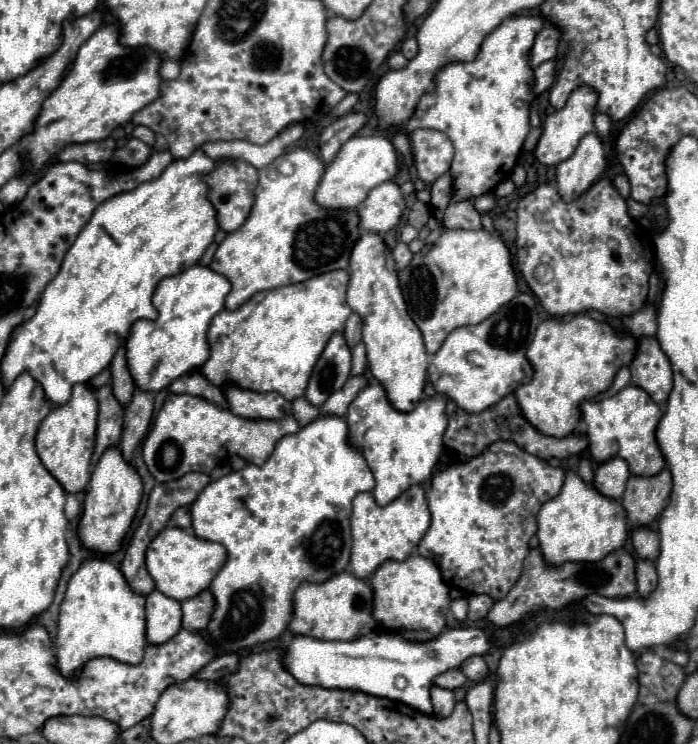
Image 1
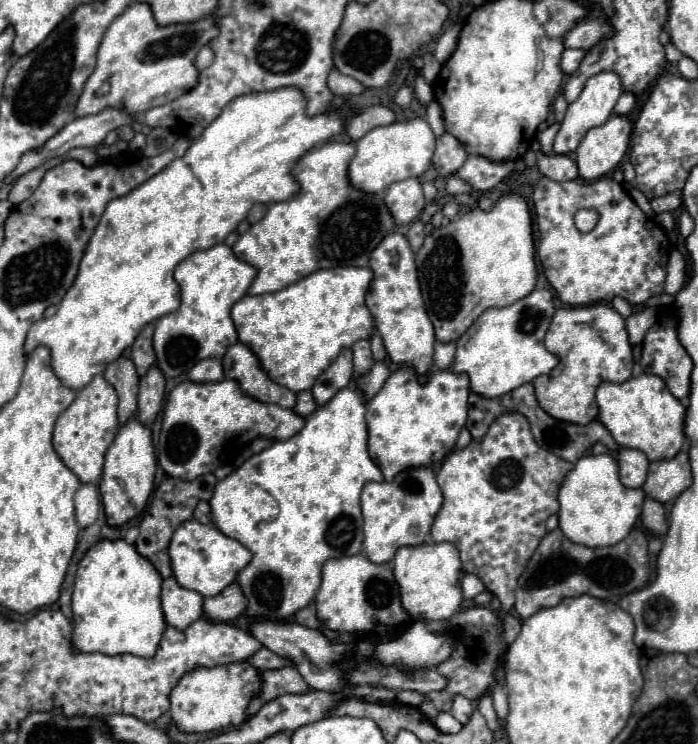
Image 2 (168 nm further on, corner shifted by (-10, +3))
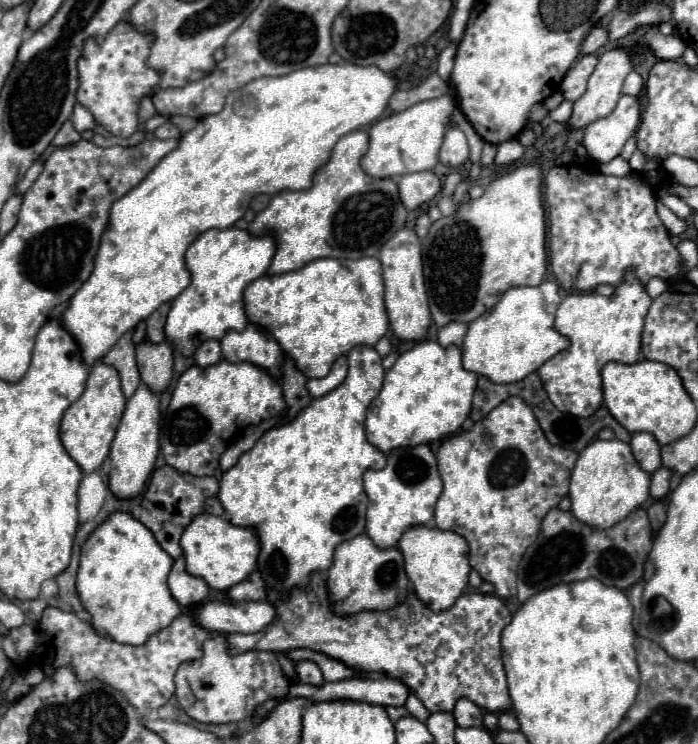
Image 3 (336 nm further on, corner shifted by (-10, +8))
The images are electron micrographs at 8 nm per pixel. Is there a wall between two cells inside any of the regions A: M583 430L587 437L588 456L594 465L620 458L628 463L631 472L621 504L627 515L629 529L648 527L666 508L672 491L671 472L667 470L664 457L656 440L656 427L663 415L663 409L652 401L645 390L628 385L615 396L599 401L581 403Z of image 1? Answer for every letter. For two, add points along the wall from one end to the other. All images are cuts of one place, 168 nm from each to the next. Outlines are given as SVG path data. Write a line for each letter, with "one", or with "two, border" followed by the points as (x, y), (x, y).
A: two, border (665, 465), (654, 475), (631, 475)

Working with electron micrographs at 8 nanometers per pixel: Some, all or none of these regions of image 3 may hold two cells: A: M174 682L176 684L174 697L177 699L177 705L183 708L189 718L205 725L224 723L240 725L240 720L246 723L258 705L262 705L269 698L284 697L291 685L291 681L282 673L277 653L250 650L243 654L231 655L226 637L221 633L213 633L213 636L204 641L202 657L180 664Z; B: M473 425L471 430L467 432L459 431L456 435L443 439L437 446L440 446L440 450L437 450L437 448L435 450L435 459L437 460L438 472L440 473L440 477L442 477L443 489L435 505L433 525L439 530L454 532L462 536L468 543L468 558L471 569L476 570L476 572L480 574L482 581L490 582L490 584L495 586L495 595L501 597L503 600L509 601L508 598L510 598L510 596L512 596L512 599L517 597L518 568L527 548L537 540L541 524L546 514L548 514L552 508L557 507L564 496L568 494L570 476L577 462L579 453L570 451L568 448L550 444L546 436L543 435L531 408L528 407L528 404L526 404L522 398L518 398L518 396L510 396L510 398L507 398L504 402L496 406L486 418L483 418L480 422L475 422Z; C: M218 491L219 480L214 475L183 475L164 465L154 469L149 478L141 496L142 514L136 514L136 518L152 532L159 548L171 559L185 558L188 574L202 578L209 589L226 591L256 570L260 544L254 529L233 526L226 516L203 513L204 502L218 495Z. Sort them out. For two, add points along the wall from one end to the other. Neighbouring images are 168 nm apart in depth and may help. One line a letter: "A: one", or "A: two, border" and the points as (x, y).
A: one
B: one
C: two, border (203, 513), (198, 513), (185, 526), (179, 538), (178, 543), (183, 556)

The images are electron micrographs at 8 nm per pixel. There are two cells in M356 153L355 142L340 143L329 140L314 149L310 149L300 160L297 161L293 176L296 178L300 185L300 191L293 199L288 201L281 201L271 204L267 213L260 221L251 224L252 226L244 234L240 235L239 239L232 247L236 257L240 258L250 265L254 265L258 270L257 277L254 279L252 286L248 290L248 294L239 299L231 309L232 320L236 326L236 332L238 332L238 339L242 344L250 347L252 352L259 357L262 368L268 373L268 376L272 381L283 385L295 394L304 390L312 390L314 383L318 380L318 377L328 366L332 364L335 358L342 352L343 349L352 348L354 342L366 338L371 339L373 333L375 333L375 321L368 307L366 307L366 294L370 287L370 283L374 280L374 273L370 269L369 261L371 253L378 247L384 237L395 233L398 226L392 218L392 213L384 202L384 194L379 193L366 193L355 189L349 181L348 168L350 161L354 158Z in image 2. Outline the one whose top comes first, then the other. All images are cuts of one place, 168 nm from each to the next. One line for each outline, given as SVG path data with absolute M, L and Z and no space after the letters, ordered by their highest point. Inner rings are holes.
M329 140L310 149L300 157L293 170L293 176L300 185L298 195L288 201L271 204L264 218L251 224L250 229L240 235L232 247L236 257L254 265L258 270L248 294L273 293L320 269L343 266L367 267L371 253L382 239L397 231L398 226L384 202L384 194L366 193L350 184L348 168L355 153L356 144L353 141L340 143Z
M343 266L314 271L273 293L246 294L231 309L238 339L259 357L262 368L272 381L283 385L295 394L312 390L319 375L332 364L335 358L338 358L343 349L352 348L354 342L360 339L370 340L375 333L374 317L366 307L365 301L373 280L374 273L370 266Z

